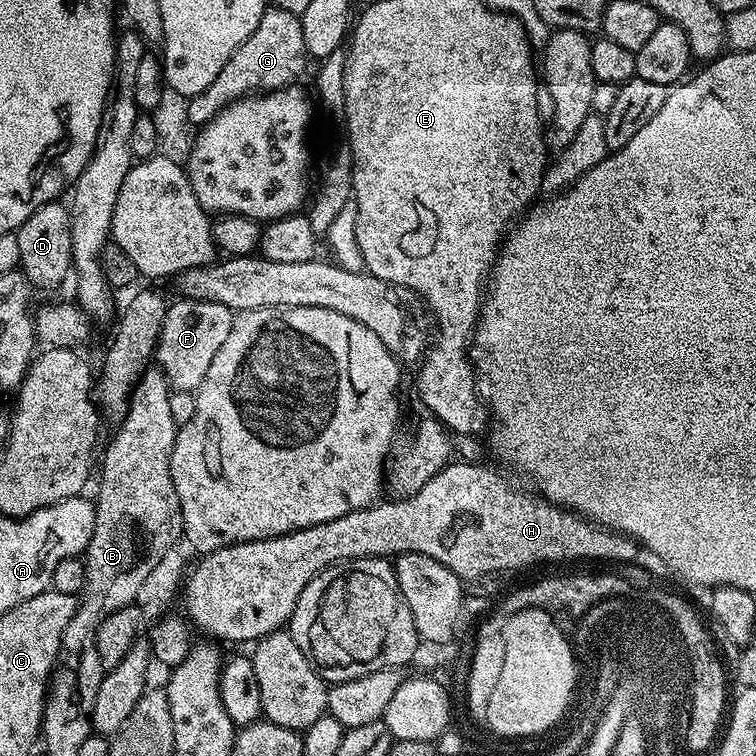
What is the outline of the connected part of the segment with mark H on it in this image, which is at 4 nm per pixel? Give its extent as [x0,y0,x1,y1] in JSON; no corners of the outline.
[182,462,642,644]

